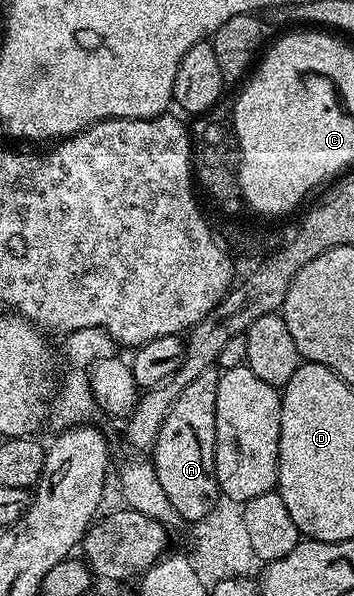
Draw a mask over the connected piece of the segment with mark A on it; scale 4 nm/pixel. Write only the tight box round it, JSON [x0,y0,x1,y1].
[150,369,221,525]

